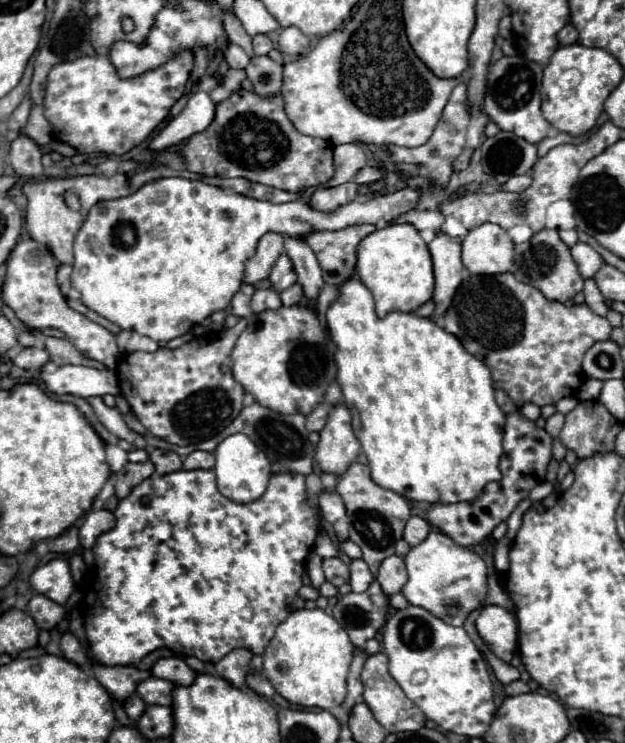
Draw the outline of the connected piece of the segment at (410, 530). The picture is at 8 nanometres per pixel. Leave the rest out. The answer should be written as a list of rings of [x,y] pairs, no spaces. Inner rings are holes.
[[[412,516],[404,528],[404,540],[410,546],[416,546],[428,536],[428,532],[430,532],[430,524],[420,516]]]

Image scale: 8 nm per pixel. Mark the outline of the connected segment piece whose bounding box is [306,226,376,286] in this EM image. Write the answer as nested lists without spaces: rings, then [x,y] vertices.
[[[352,226],[340,232],[316,232],[306,238],[320,262],[326,284],[342,286],[354,274],[356,246],[374,230],[374,226]]]

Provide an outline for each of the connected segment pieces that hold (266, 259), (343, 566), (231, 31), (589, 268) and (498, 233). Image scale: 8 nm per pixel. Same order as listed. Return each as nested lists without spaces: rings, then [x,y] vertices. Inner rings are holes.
[[[268,232],[260,238],[254,258],[250,258],[244,268],[244,282],[246,284],[254,286],[256,282],[262,282],[270,276],[270,270],[276,264],[276,258],[284,252],[282,242],[284,242],[284,236],[274,234],[274,232]]]
[[[328,558],[328,560],[324,560],[322,568],[324,568],[324,574],[326,574],[326,580],[330,584],[334,584],[336,588],[342,586],[344,582],[348,582],[348,578],[350,578],[348,562],[344,562],[342,558]]]
[[[220,10],[220,12],[222,12],[222,22],[224,22],[224,28],[226,28],[226,34],[228,34],[230,42],[236,42],[238,46],[244,48],[244,52],[248,56],[254,56],[254,52],[252,52],[252,38],[244,32],[240,20],[234,14],[224,14],[224,10]]]
[[[584,242],[574,244],[570,250],[572,250],[572,258],[578,264],[578,270],[580,270],[580,274],[584,278],[592,278],[600,270],[600,266],[604,264],[600,254],[594,248],[590,248],[588,244],[584,244]]]
[[[496,224],[472,228],[462,242],[462,262],[472,274],[502,274],[514,264],[514,242]]]

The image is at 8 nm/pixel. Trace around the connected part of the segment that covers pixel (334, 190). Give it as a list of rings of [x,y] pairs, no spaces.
[[[346,182],[346,184],[340,184],[340,186],[332,186],[332,188],[318,188],[318,190],[312,194],[310,204],[312,204],[312,208],[316,208],[316,210],[332,212],[332,210],[336,210],[338,206],[342,206],[344,202],[356,200],[356,196],[358,196],[358,184]]]

